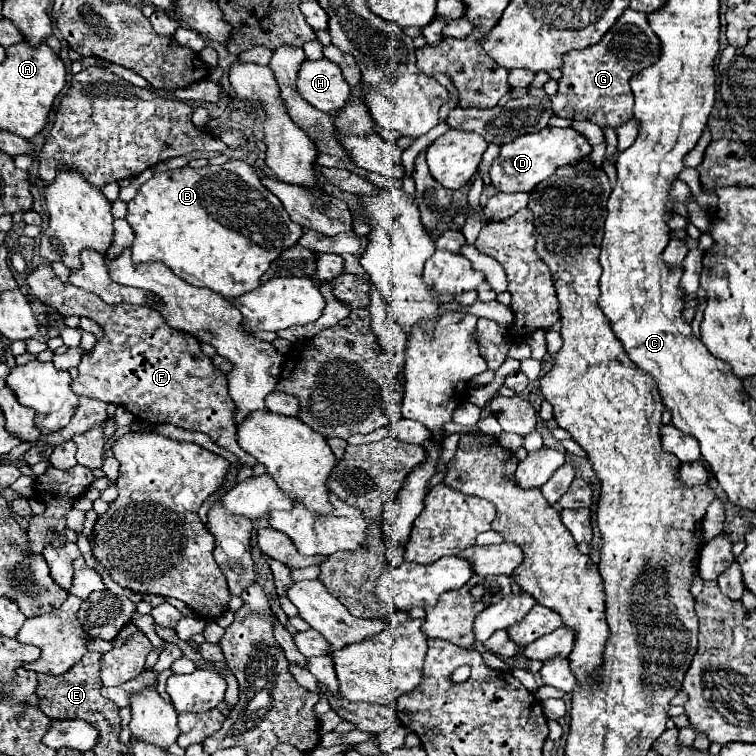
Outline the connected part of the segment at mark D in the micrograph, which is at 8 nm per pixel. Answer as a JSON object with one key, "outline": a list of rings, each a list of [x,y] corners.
{"outline":[[[545,126],[535,134],[525,134],[513,142],[501,146],[499,158],[491,166],[491,186],[499,192],[529,192],[539,182],[555,172],[557,166],[579,162],[581,158],[591,154],[591,146],[585,136],[575,132],[573,128],[551,128]]]}

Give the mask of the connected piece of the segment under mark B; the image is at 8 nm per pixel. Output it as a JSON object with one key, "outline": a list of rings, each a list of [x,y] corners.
{"outline":[[[231,158],[221,166],[209,164],[199,170],[185,166],[177,170],[155,172],[151,180],[139,186],[127,208],[125,218],[135,232],[131,246],[131,260],[135,264],[163,262],[181,280],[193,286],[209,288],[225,298],[235,298],[257,288],[259,278],[267,272],[271,262],[277,260],[283,250],[295,246],[303,236],[303,228],[289,220],[289,214],[285,212],[279,198],[271,194],[255,170],[239,158]]]}

